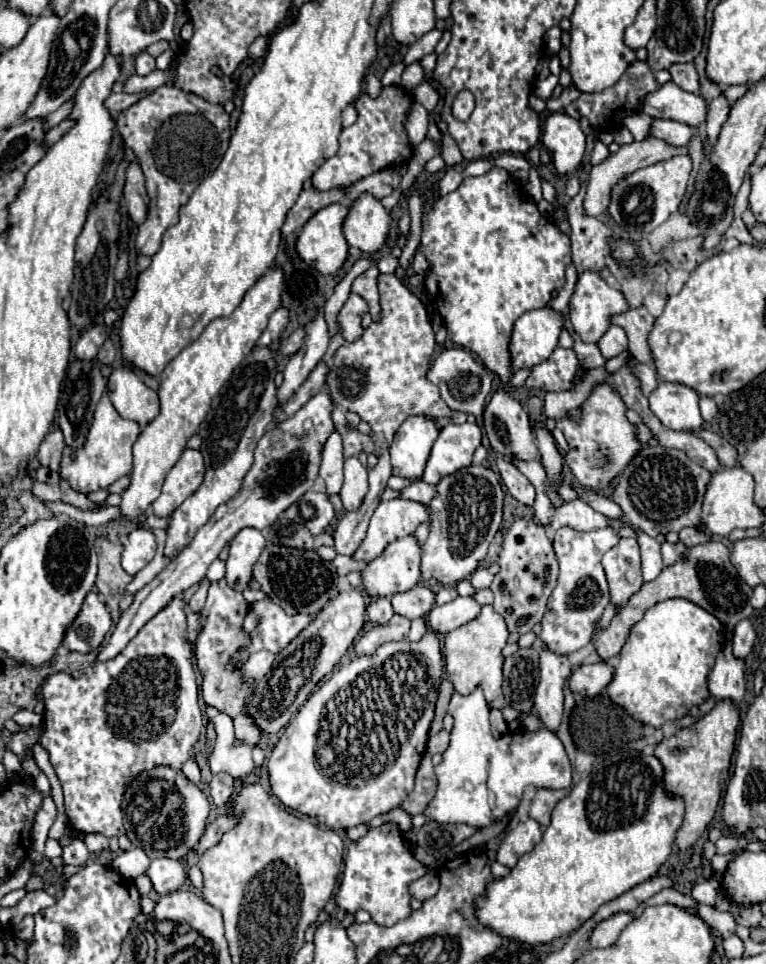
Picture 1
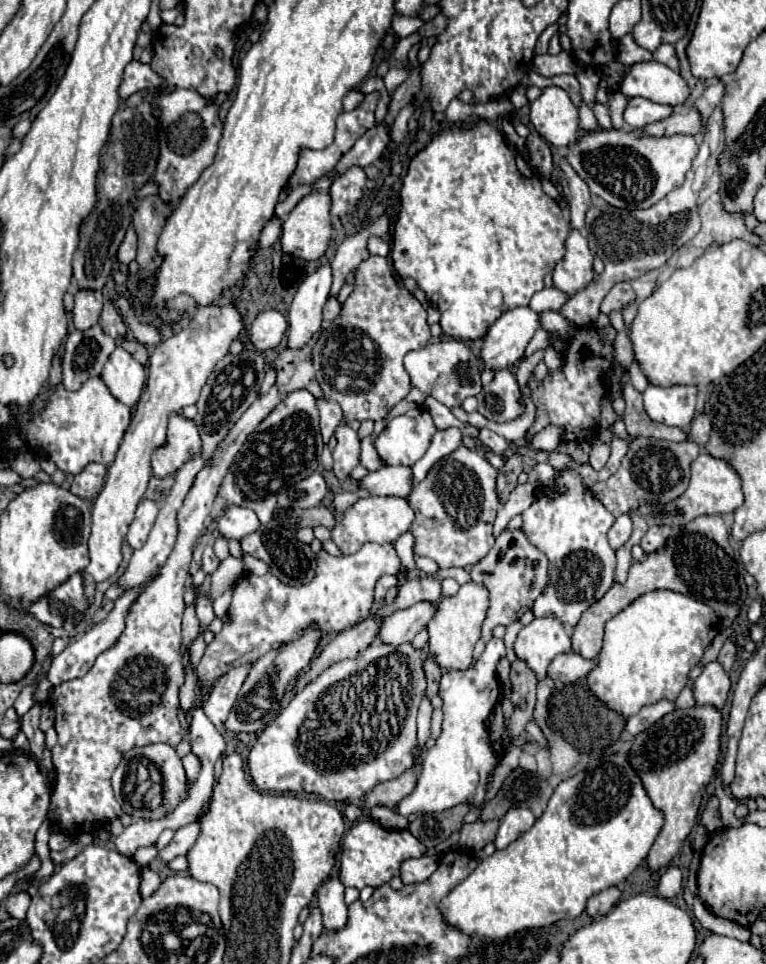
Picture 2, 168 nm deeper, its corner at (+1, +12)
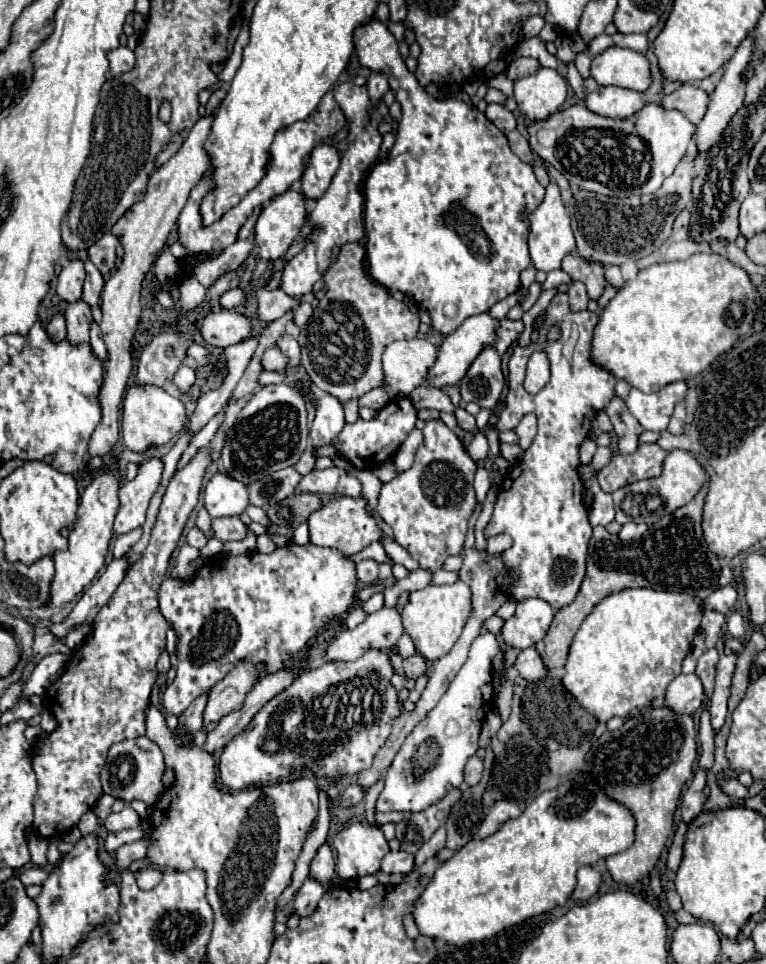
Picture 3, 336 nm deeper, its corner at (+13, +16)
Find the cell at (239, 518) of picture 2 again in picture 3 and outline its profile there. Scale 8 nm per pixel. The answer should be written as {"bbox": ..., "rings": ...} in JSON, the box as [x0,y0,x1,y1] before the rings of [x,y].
{"bbox":[205,472,249,518],"rings":[[[215,472],[205,486],[205,508],[211,518],[239,516],[249,506],[247,488],[239,480],[225,476],[225,472]]]}

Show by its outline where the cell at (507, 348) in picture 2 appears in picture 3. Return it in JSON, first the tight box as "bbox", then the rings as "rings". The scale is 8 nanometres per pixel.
{"bbox":[425,312,499,388],"rings":[[[485,312],[485,314],[477,314],[477,316],[467,318],[455,332],[451,332],[449,336],[445,336],[445,340],[441,342],[441,346],[437,348],[437,360],[429,368],[427,376],[425,376],[425,384],[431,386],[431,388],[443,388],[443,386],[449,386],[449,384],[457,384],[465,376],[467,368],[477,358],[477,354],[485,346],[493,346],[497,324],[499,322]]]}

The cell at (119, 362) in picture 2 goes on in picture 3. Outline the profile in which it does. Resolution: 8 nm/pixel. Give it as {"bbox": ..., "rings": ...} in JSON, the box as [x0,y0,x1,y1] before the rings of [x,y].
{"bbox":[89,322,107,362],"rings":[[[93,322],[93,324],[91,324],[91,340],[89,340],[89,342],[91,342],[91,346],[93,346],[93,352],[97,354],[97,358],[105,362],[105,358],[107,358],[107,352],[105,352],[105,344],[103,344],[101,330],[99,330],[99,324],[97,324],[97,322]]]}

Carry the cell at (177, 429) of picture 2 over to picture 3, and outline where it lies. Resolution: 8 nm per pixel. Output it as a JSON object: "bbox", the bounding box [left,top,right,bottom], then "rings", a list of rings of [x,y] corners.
{"bbox":[121,384,185,452],"rings":[[[135,384],[127,390],[121,416],[121,440],[133,452],[143,452],[149,446],[169,442],[185,426],[185,406],[179,398],[167,394],[153,384]]]}

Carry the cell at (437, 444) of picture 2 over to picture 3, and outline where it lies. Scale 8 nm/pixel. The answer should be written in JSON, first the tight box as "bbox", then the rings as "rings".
{"bbox":[375,460,397,482],"rings":[[[393,460],[377,466],[377,468],[375,468],[375,474],[377,474],[377,478],[379,478],[381,482],[389,482],[391,478],[395,478],[397,472],[395,472],[395,466],[393,466]]]}

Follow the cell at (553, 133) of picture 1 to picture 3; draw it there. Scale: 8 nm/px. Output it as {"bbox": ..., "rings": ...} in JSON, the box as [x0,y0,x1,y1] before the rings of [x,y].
{"bbox":[513,68,567,120],"rings":[[[539,68],[535,74],[513,82],[513,96],[519,112],[531,120],[543,120],[557,112],[567,96],[567,82],[553,68]]]}

